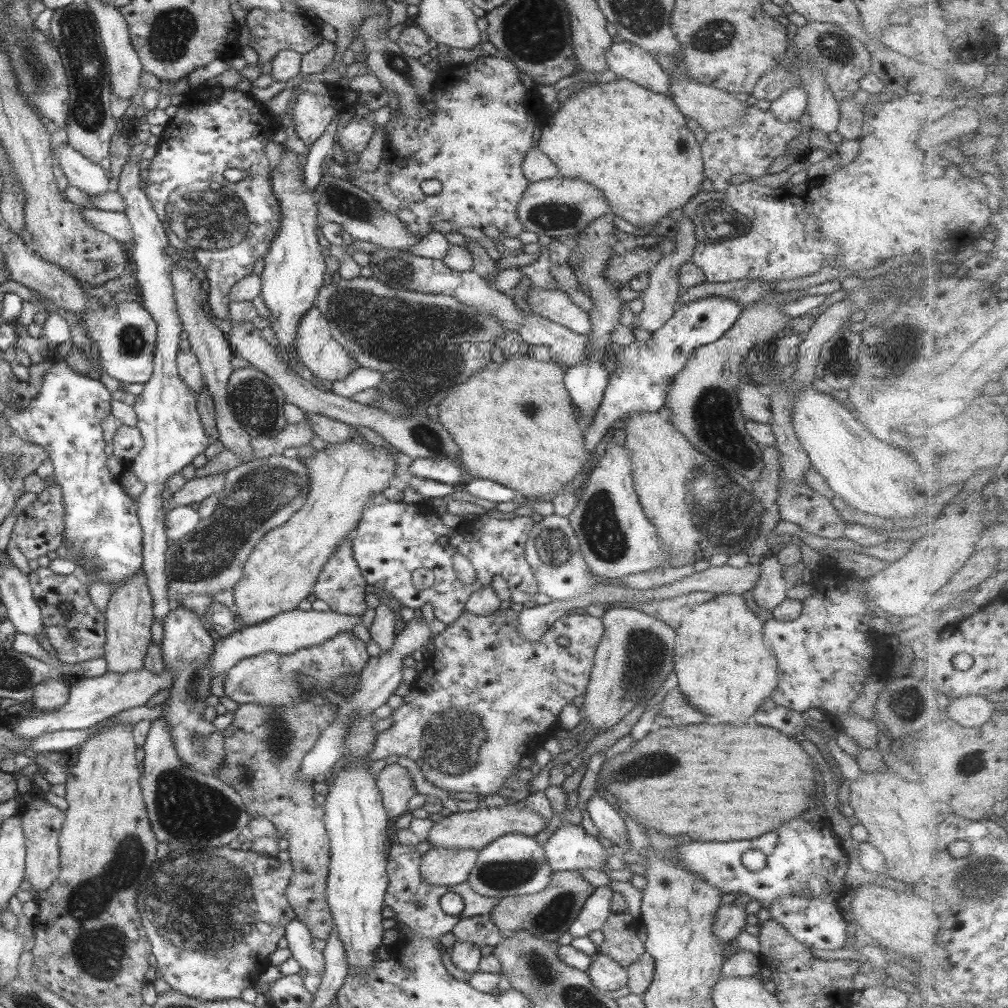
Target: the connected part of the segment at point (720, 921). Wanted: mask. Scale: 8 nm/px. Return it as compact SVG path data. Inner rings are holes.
M726 903L718 907L718 914L714 917L714 925L712 932L714 936L722 943L728 943L735 939L738 934L746 930L748 922L746 907L744 905L736 905Z

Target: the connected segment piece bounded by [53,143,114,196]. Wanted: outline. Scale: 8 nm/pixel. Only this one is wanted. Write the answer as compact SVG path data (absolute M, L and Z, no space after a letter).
M65 143L56 148L53 157L58 158L67 183L76 186L89 196L102 194L114 188L114 182L108 177L107 171L98 163L90 162L70 144Z

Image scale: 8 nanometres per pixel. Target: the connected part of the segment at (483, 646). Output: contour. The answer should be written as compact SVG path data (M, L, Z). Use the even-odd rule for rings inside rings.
M510 608L506 610L497 609L496 612L492 612L488 616L476 616L468 610L462 610L460 616L450 626L447 626L442 633L434 634L432 636L432 646L435 646L435 648L427 656L424 670L417 672L415 681L411 684L410 692L403 697L404 703L398 710L392 712L391 717L394 719L394 724L375 737L372 749L365 756L365 760L373 763L391 755L403 756L413 760L420 767L426 780L440 790L446 790L446 792L474 792L474 794L482 794L482 796L498 794L498 790L502 790L506 786L506 780L512 776L516 768L519 768L520 760L532 753L537 747L544 745L548 738L556 736L556 732L561 728L559 715L564 706L572 703L574 698L585 695L594 664L595 652L604 634L604 625L601 618L592 617L585 611L579 611L555 620L546 634L543 634L542 638L538 638L538 642L530 642L530 640L520 638L520 634L518 634L518 615L518 612ZM559 636L566 636L569 639L567 646L558 644L556 640Z

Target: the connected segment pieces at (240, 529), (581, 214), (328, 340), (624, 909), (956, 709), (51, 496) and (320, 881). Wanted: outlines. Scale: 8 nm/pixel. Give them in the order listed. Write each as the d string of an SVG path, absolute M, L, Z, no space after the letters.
M270 454L268 457L258 455L250 462L244 462L228 470L224 484L224 489L217 494L219 502L214 514L200 519L192 532L178 539L166 550L168 601L173 605L182 601L186 595L200 593L213 597L220 591L232 591L240 580L245 563L256 544L269 530L288 522L290 516L302 508L302 504L306 502L306 497L311 492L311 481L304 463L299 458L284 455Z
M561 175L530 183L517 207L519 222L526 231L552 239L581 233L592 221L610 213L611 208L600 189L582 179L570 179Z
M312 306L300 320L297 336L297 356L299 361L307 366L313 376L318 377L324 383L331 384L336 380L344 380L350 372L354 372L356 368L360 368L358 362L348 355L345 348L338 342L337 338L331 332L331 325L328 320L322 316L322 312Z
M614 893L610 899L610 915L600 931L604 940L598 953L608 955L624 968L630 967L645 952L645 943L638 938L642 922L630 914L626 900L621 893Z
M971 695L952 700L949 707L951 716L964 727L982 729L992 721L997 707L1000 707L984 696Z
M57 483L47 486L41 494L37 494L36 500L18 515L18 520L12 528L10 541L16 542L16 545L20 547L19 551L28 560L37 560L39 556L54 556L54 552L63 545L65 540L64 515L65 505L63 504L62 488Z
M299 699L294 707L274 707L273 705L240 705L234 712L232 724L223 731L226 757L218 778L232 786L242 797L244 809L251 818L266 818L276 828L280 838L289 841L288 852L292 865L292 878L286 889L290 906L300 922L306 924L313 938L328 940L334 927L332 912L326 902L327 880L331 859L330 840L324 823L324 807L314 801L314 788L306 780L298 780L304 756L314 747L320 734L334 723L340 705L323 701Z

